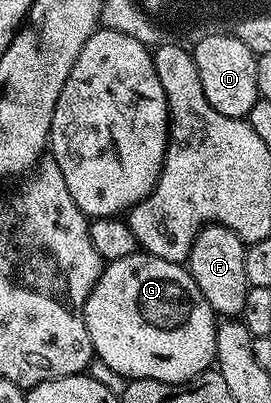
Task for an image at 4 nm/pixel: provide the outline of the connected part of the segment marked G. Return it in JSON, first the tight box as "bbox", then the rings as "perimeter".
{"bbox":[84,251,217,385],"perimeter":[[[138,251],[129,257],[123,257],[117,261],[109,261],[100,270],[100,278],[96,281],[96,285],[90,291],[90,295],[84,304],[84,322],[88,328],[88,334],[92,340],[92,352],[102,362],[106,363],[106,367],[114,367],[114,371],[118,371],[118,375],[135,379],[158,379],[162,383],[170,383],[177,385],[183,381],[188,381],[192,377],[205,372],[206,367],[211,366],[214,361],[214,326],[217,324],[217,314],[213,313],[208,300],[202,295],[202,291],[198,287],[198,283],[194,283],[192,274],[188,272],[183,264],[167,261],[166,259],[158,259],[151,257],[150,254]]]}

